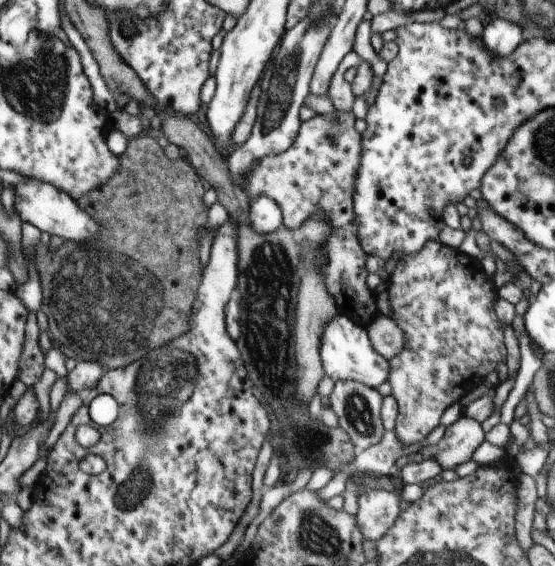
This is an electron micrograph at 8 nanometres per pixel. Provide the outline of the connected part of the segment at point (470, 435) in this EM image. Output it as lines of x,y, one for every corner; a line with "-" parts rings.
458,417
456,421
444,429
442,438
434,446
435,453
433,454
433,459
436,463
438,463
438,465
440,465
442,470
452,470
459,463
466,463
466,461
470,461
472,451
474,451
474,449
476,449
482,441
483,432
481,425
470,417

